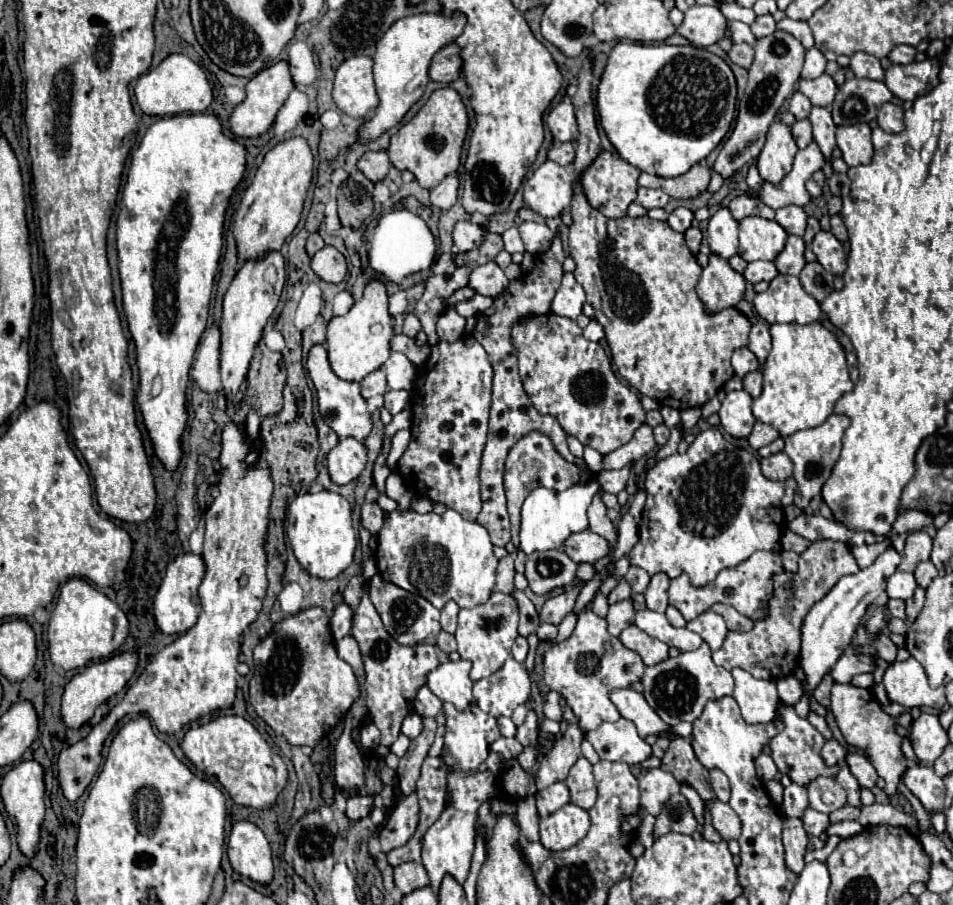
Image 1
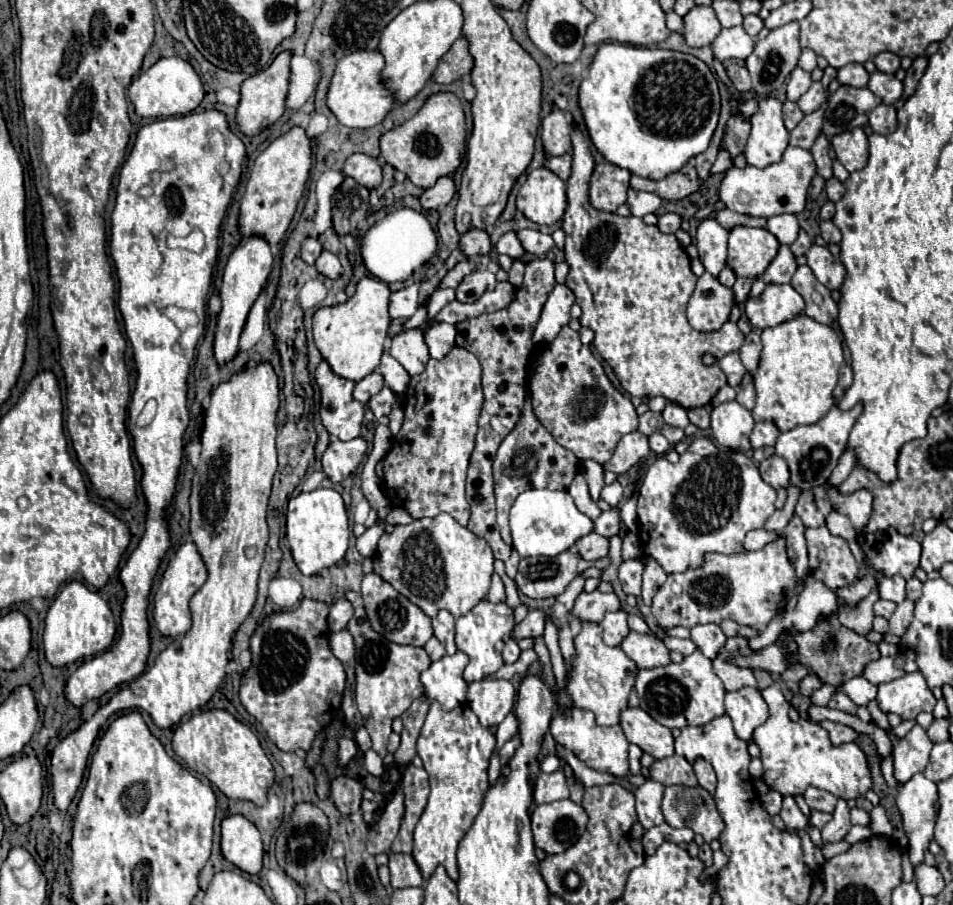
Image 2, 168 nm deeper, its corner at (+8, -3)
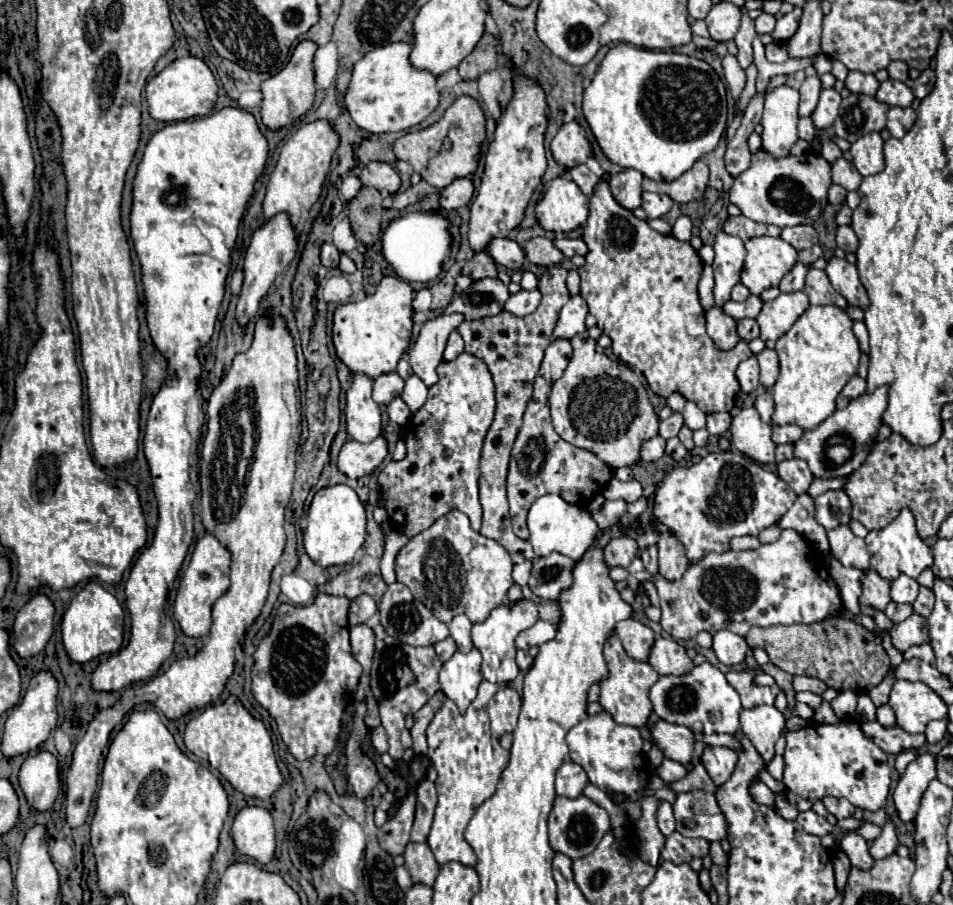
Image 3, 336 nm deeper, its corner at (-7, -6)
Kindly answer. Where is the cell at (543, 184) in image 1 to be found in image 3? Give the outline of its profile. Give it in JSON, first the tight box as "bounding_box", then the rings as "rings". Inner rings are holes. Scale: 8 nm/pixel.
{"bounding_box":[536,178,588,232],"rings":[[[554,178],[544,184],[544,196],[536,204],[536,218],[544,230],[570,232],[588,218],[588,198],[570,178]]]}

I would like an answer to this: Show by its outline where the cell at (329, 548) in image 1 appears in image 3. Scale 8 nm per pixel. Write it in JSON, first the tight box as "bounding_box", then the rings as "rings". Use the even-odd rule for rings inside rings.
{"bounding_box":[304,484,366,568],"rings":[[[344,484],[322,488],[314,494],[310,510],[306,514],[304,548],[310,560],[322,568],[348,564],[362,548],[366,536],[366,512],[356,492]]]}

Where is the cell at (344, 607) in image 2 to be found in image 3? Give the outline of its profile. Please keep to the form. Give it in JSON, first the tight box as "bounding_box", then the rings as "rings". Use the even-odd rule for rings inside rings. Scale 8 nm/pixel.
{"bounding_box":[348,596,378,626],"rings":[[[358,596],[358,598],[354,598],[350,602],[350,610],[348,610],[348,622],[350,622],[350,626],[364,624],[376,610],[378,610],[378,606],[374,604],[372,596]]]}

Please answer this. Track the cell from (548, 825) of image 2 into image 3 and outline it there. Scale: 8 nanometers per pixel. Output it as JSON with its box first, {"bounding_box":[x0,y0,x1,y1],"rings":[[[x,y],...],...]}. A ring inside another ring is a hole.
{"bounding_box":[548,796,610,860],"rings":[[[558,796],[554,802],[554,808],[550,812],[548,820],[548,834],[550,834],[550,846],[554,852],[566,854],[568,858],[576,860],[582,856],[588,856],[594,852],[594,848],[600,844],[602,836],[610,830],[610,816],[604,808],[594,804],[590,798],[580,796],[580,798],[562,798]]]}

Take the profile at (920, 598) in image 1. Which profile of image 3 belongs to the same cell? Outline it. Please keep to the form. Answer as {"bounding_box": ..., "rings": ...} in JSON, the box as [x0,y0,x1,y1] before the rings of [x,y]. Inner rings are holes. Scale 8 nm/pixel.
{"bounding_box":[890,614,928,652],"rings":[[[912,614],[904,622],[894,624],[894,628],[890,630],[890,636],[892,636],[894,646],[900,652],[904,652],[906,648],[910,648],[914,644],[928,642],[928,624],[926,624],[926,618]]]}

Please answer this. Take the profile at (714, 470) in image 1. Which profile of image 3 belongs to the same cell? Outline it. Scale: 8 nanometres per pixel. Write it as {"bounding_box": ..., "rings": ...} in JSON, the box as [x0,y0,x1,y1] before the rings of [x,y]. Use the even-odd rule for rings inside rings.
{"bounding_box":[652,450,796,564],"rings":[[[720,450],[720,452],[710,452],[690,468],[682,468],[682,466],[672,468],[664,476],[662,484],[654,494],[652,512],[654,512],[654,518],[662,522],[682,542],[690,564],[696,564],[708,552],[722,554],[730,550],[730,540],[736,536],[746,536],[746,534],[758,536],[764,528],[776,524],[794,504],[794,500],[796,500],[796,494],[792,492],[792,488],[788,488],[784,480],[780,480],[778,474],[766,470],[762,464],[750,460],[742,452]]]}

